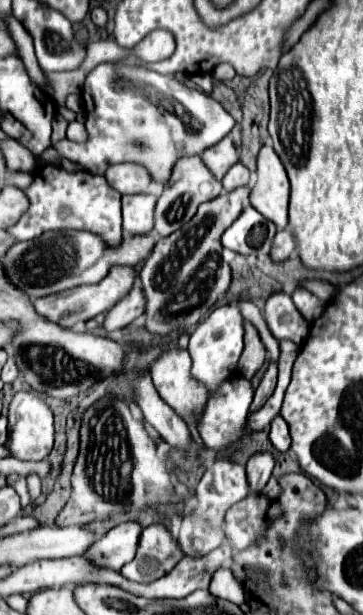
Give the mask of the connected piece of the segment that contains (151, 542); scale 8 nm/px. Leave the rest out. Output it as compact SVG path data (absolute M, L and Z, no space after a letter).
M150 525L142 531L134 561L122 567L122 575L136 583L150 583L166 573L182 559L182 551L162 525Z

